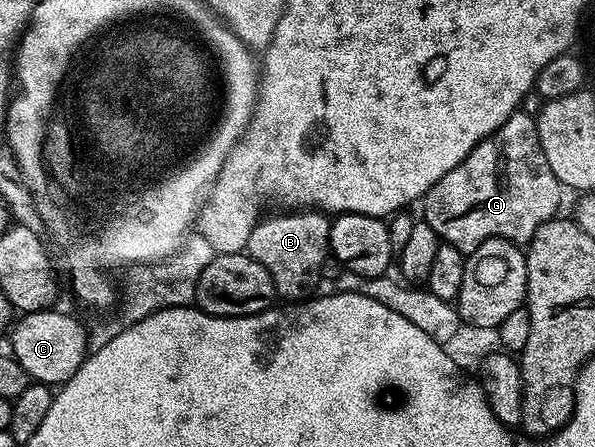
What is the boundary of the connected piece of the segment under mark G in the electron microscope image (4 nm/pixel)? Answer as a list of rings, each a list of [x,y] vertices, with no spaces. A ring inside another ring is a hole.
[[[517,110],[493,134],[482,140],[471,153],[445,178],[441,178],[423,195],[422,223],[428,224],[444,244],[451,244],[457,250],[470,254],[489,238],[511,240],[515,244],[526,245],[533,234],[546,220],[552,219],[563,200],[565,189],[558,178],[549,170],[549,162],[545,162],[545,154],[541,150],[539,135],[535,129],[536,117]]]

